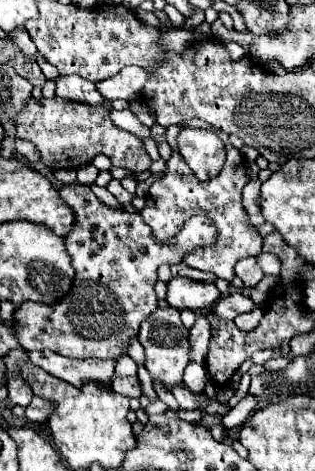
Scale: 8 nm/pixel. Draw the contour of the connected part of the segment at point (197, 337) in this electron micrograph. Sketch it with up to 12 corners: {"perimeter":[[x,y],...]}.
{"perimeter":[[208,321],[190,329],[190,361],[202,363],[208,353]]}

